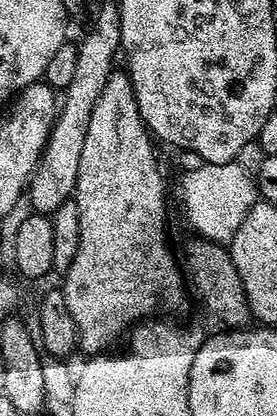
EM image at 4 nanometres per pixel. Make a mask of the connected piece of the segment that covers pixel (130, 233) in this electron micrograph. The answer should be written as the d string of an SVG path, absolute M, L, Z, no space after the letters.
M124 72L112 73L112 75L106 80L106 88L102 88L102 92L98 96L98 104L94 104L94 112L90 112L90 128L86 128L86 141L84 141L82 144L82 160L78 164L78 180L76 181L76 192L74 195L74 200L78 204L78 252L74 255L74 264L70 264L68 271L62 275L62 282L64 282L62 283L62 289L64 291L64 295L66 296L66 308L70 308L70 316L74 316L74 324L78 328L78 346L81 351L84 349L86 352L85 355L88 356L95 356L111 351L113 347L115 347L112 345L114 345L115 342L123 336L124 329L126 329L126 334L126 331L133 324L139 323L141 320L148 320L153 316L159 315L156 314L159 312L159 310L174 309L175 306L178 305L179 302L184 298L184 286L182 283L180 283L180 274L182 278L182 270L181 267L180 270L178 267L176 267L176 258L174 255L172 255L171 248L168 247L168 206L166 203L164 203L164 178L162 175L160 175L160 166L158 163L156 163L156 154L154 151L152 151L152 146L154 147L153 139L150 137L148 127L144 125L142 116L138 112L138 104L136 103L136 93L132 87L132 79L129 78L127 73Z

